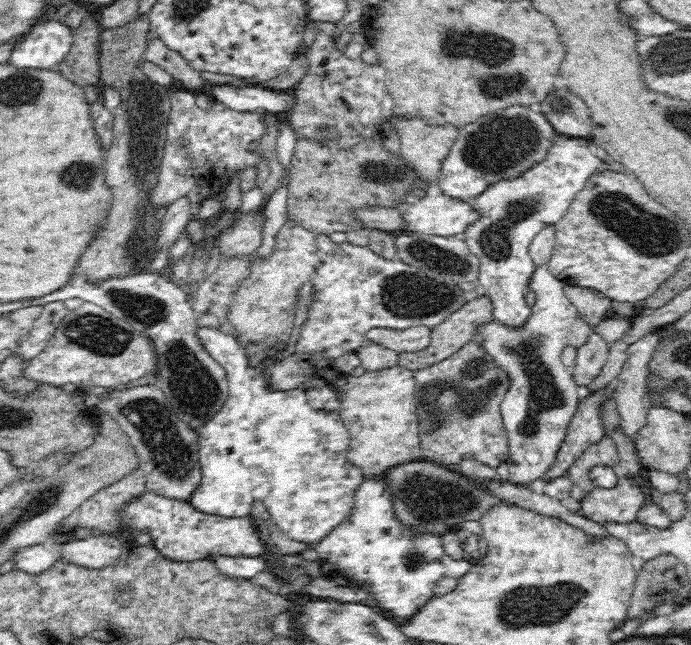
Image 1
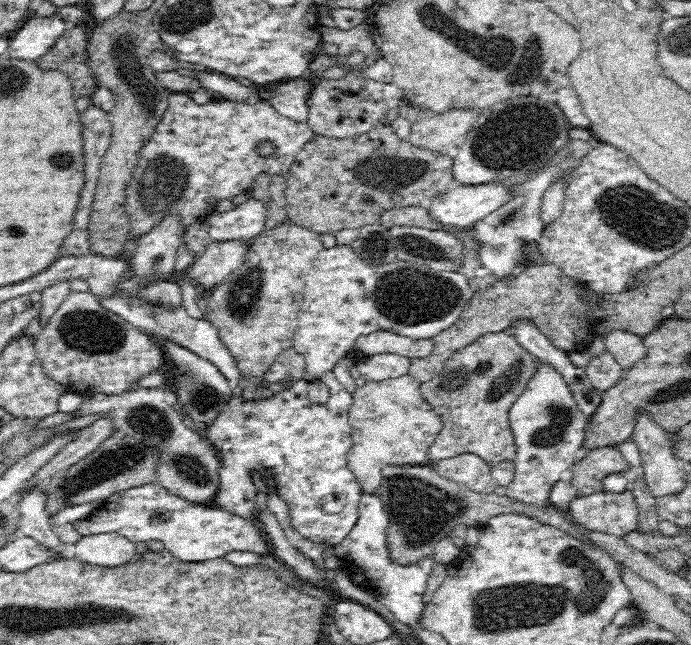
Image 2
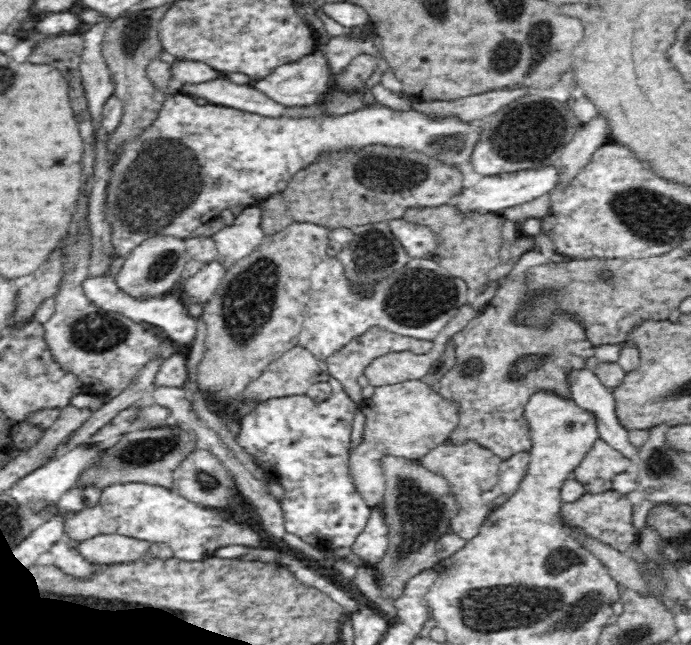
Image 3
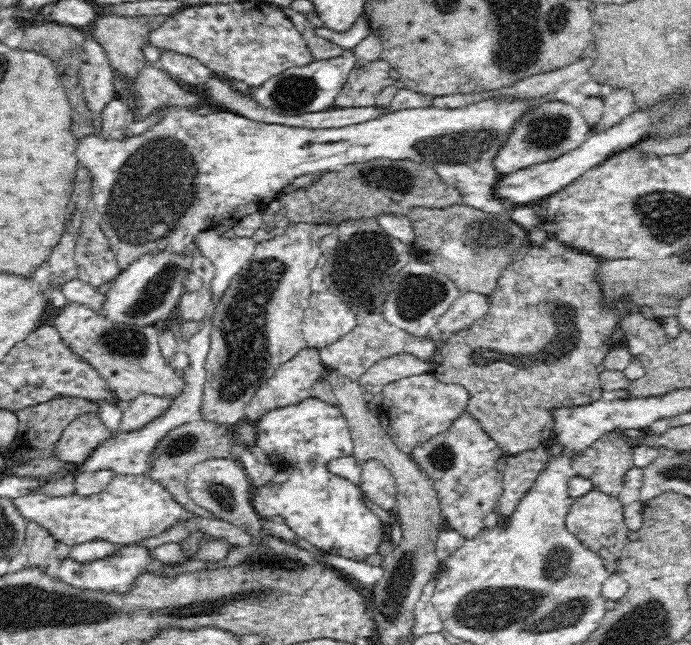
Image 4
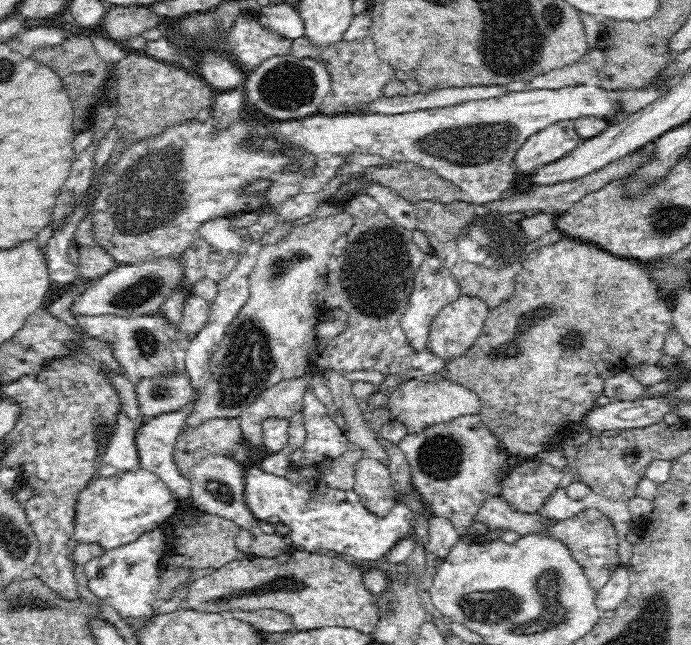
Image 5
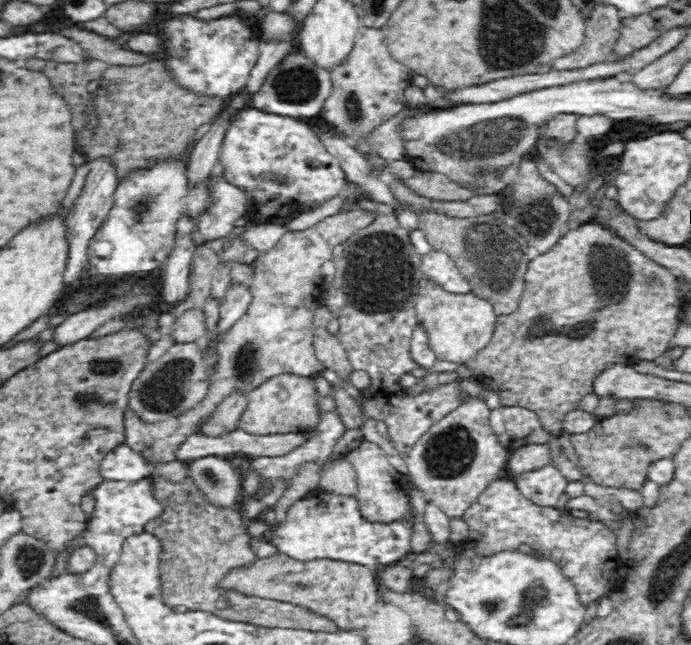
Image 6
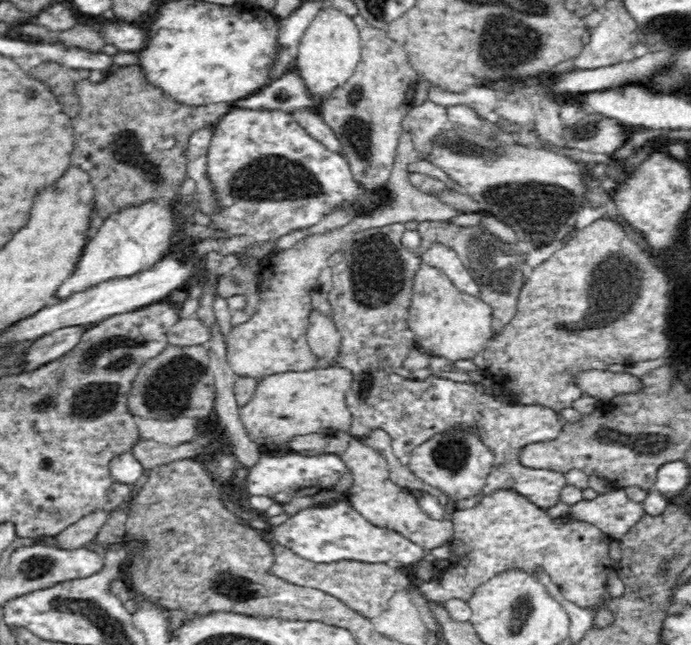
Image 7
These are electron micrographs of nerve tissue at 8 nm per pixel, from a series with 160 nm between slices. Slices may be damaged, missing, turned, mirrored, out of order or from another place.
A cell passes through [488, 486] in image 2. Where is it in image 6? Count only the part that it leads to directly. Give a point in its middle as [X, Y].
[453, 463]

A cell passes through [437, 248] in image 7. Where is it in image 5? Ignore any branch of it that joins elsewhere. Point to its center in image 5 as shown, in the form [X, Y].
[434, 287]

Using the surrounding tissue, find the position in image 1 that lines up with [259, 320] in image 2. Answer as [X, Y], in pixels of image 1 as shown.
[264, 318]

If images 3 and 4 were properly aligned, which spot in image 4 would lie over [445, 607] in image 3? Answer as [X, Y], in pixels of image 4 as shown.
[449, 611]

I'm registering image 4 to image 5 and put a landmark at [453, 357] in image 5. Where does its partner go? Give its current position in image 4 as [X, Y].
[454, 351]

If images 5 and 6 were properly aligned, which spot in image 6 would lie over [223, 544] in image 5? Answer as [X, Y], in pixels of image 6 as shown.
[218, 546]

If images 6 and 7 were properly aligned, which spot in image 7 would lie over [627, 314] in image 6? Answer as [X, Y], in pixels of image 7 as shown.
[629, 318]

